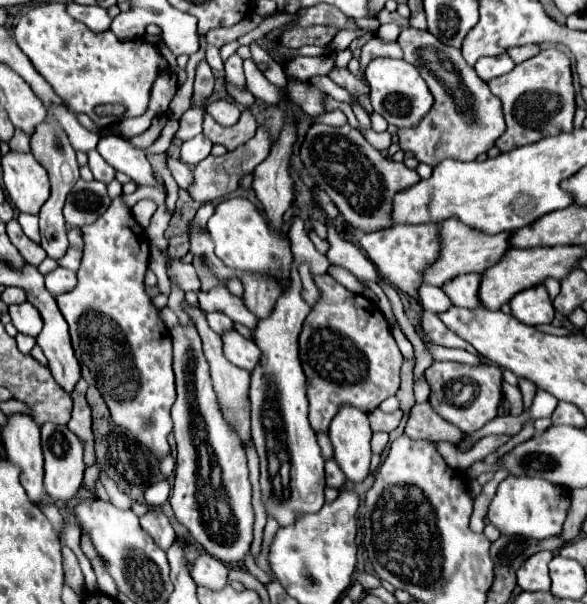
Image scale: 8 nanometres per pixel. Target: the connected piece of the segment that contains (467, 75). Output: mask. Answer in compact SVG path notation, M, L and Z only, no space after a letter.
M416 28L404 30L398 36L398 44L404 50L404 60L418 68L434 96L434 106L422 118L420 126L398 132L400 148L404 152L412 152L418 162L432 168L446 158L472 162L478 158L478 154L488 152L498 136L506 130L502 102L488 90L488 84L478 78L476 70L464 62L462 52L442 44L428 30Z

